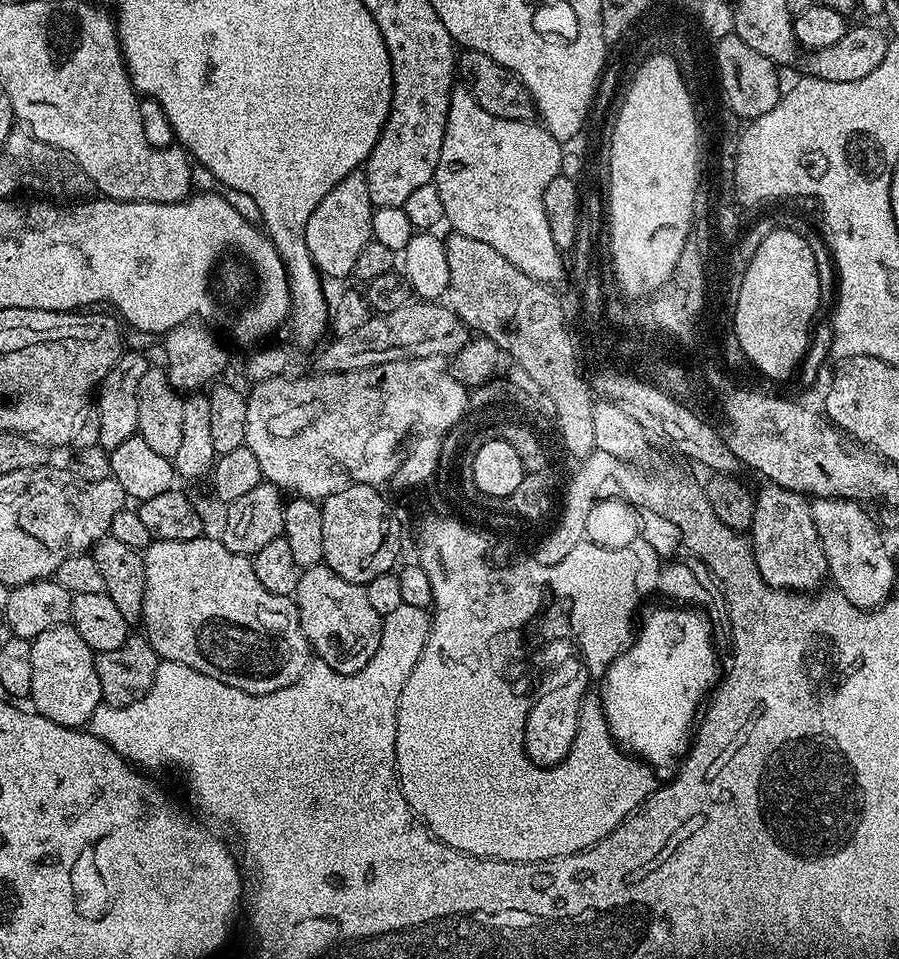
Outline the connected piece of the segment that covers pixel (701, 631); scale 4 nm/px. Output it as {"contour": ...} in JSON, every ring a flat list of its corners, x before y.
{"contour":[[699,606,691,607,692,608,676,608,673,612,662,613,661,616,656,612,652,612,644,621,641,622,641,624,639,621,638,631,634,636,634,642,629,643,624,651,621,652,620,656,613,661,609,666,608,671,604,673,603,681,599,685,600,704,604,707,602,720,606,725,608,732,612,735,613,740,617,741,625,752,643,760,644,763,647,764,653,772,655,772,657,781,660,782,671,781,672,777,679,772,681,763,688,754,690,737,693,735,694,725,697,723,698,713,701,711,706,697,713,691,713,689,715,689,722,676,722,664,720,668,720,660,716,657,716,644,712,641,712,632,710,629,704,628,706,613,704,613]]}

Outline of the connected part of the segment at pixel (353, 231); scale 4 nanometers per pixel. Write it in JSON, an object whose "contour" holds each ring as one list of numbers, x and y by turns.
{"contour":[[357,170,346,174,342,182,338,182,318,202,314,214,304,227,306,246,310,250,310,258,314,258,316,268,325,277,348,276,355,270,355,263,363,247,372,240,372,214,373,206,370,202,370,190,366,186,363,171]]}

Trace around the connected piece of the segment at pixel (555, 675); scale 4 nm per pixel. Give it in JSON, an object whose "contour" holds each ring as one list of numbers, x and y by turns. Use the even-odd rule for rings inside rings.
{"contour":[[568,660,568,664,548,664,544,672,548,672,548,680,540,680,541,696,537,697,534,706,530,706,530,714,524,719,523,728,518,729,518,735,528,756,556,764,566,758,570,746,579,737,583,703,601,681,592,676,592,668,588,668,588,664,580,664,580,668,576,668,576,660],[576,672,580,672,580,676,576,676]]}

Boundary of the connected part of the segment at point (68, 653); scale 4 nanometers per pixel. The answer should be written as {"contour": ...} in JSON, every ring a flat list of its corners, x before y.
{"contour":[[71,623,54,626,54,630,46,630,31,641,31,707,50,722,58,722,67,728,83,729,91,721,94,710,102,702,102,686,98,682,96,656,92,648,86,646,86,642,82,642,82,634,78,634,78,630,74,630]]}

